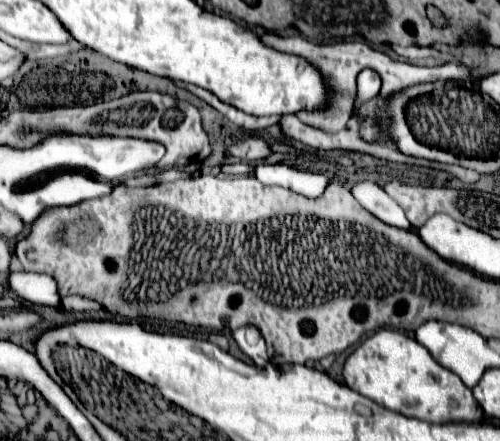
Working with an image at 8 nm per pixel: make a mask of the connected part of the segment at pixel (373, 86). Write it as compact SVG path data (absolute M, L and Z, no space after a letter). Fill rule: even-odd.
M363 70L357 76L355 104L365 104L365 102L369 102L369 98L375 98L379 94L379 88L381 88L381 78L377 78L377 74L373 70Z

